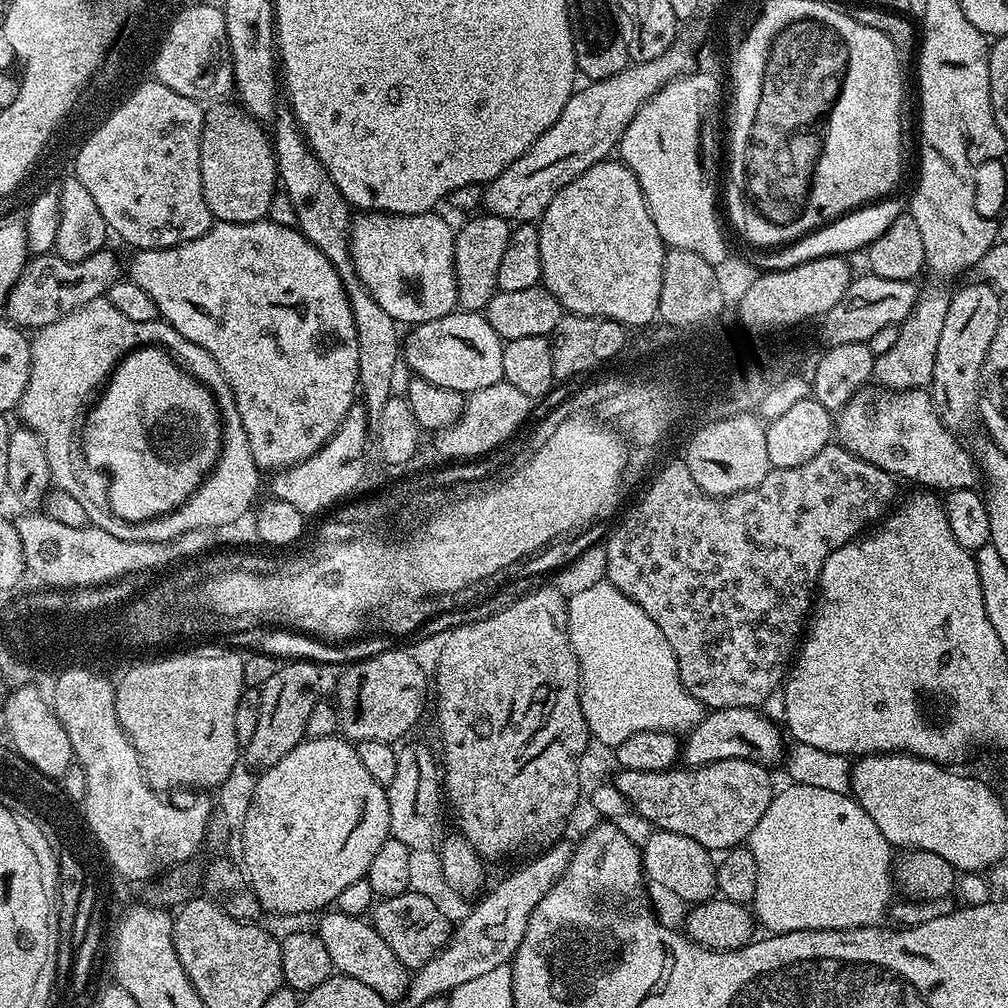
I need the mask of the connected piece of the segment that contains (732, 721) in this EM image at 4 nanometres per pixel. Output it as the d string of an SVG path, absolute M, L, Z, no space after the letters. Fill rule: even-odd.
M717 708L709 711L687 733L682 744L682 760L689 768L701 768L723 760L754 760L773 766L786 752L785 733L773 717L756 708Z

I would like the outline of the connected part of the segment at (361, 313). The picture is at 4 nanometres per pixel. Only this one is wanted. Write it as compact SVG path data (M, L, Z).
M282 106L273 116L272 137L276 152L277 177L283 191L294 203L298 215L300 232L316 249L321 250L339 274L344 292L351 302L354 340L357 345L357 385L369 421L378 422L383 407L391 399L394 389L394 374L400 363L402 340L398 338L399 327L386 310L378 306L375 298L368 294L364 284L356 276L351 252L350 206L336 188L326 169L312 149L309 148L303 132L299 129L296 116L289 107Z

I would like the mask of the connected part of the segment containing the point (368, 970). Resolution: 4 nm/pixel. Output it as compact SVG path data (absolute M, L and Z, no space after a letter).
M335 910L325 911L320 918L318 935L322 938L322 946L326 946L330 953L333 969L339 975L358 978L358 982L370 986L370 990L374 990L374 994L381 996L385 1002L403 998L410 979L409 969L404 967L398 954L394 954L394 950L386 946L382 934L378 934L378 930L367 919Z

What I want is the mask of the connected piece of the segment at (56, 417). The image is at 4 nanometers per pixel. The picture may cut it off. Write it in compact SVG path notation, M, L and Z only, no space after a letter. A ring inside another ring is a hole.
M101 298L86 302L86 306L77 308L61 320L55 320L50 326L39 329L31 337L30 343L30 382L20 399L18 413L20 412L21 418L24 419L21 421L27 427L33 428L42 438L46 458L50 462L53 485L66 490L66 494L74 494L74 498L82 502L82 510L86 510L91 527L106 530L114 534L114 538L167 544L190 530L217 530L216 528L224 528L227 524L236 524L248 511L253 511L257 503L256 495L260 492L262 472L256 467L248 435L242 430L236 430L233 436L223 437L220 456L214 462L212 473L204 477L204 481L189 495L188 501L182 507L174 508L159 518L149 518L137 524L129 524L123 516L116 515L110 506L105 473L94 470L92 465L82 458L78 433L83 429L84 421L98 393L115 373L117 364L121 363L125 356L145 346L163 346L173 353L189 347L188 340L182 338L182 334L178 334L178 330L174 330L165 320L161 318L154 322L134 322L126 318L126 314L118 310L118 306L114 306L106 298Z

